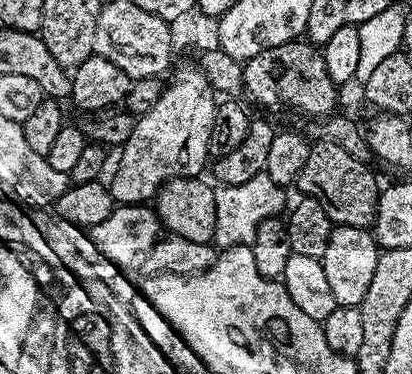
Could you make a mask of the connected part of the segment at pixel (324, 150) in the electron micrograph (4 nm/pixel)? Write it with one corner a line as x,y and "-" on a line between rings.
328,140
320,141
314,141
310,145
309,155
306,162
303,163
303,172
299,172
295,183
296,189
301,189
300,193
306,198
319,200
319,204
323,204
323,212
327,212
327,216
334,224
372,227
373,221
377,218
377,195
379,193
376,176
368,170
370,167
366,163
360,162
355,156
351,156
351,152
347,152
347,148
339,148
339,144

